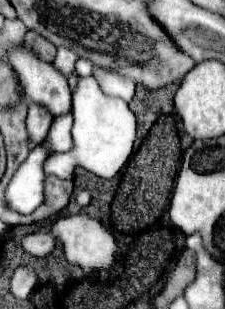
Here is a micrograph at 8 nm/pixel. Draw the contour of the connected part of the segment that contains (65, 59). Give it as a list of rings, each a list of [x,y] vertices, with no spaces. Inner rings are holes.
[[[58,48],[58,54],[56,54],[56,60],[54,60],[54,66],[64,72],[64,76],[68,76],[72,70],[74,70],[74,64],[78,60],[78,54],[72,52],[70,48]]]

